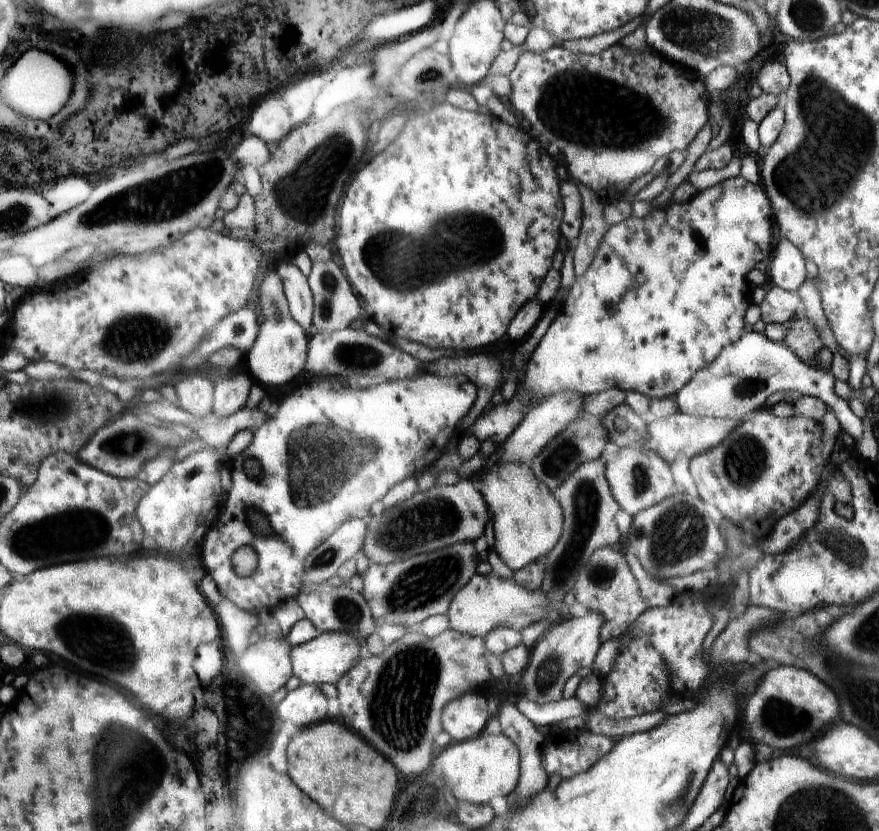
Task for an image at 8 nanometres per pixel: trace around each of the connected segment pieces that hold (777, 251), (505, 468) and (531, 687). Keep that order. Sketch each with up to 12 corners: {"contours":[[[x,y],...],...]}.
{"contours":[[[784,236],[776,240],[774,284],[796,293],[810,276],[806,258]],[[500,459],[468,479],[487,503],[510,570],[545,559],[563,506],[529,462]],[[604,617],[552,622],[522,681],[536,704],[564,699],[578,668],[594,668]]]}

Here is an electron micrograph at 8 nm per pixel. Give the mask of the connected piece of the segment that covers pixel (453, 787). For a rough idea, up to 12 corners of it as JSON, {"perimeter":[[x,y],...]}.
{"perimeter":[[506,736],[452,742],[438,765],[454,798],[488,804],[520,776]]}

